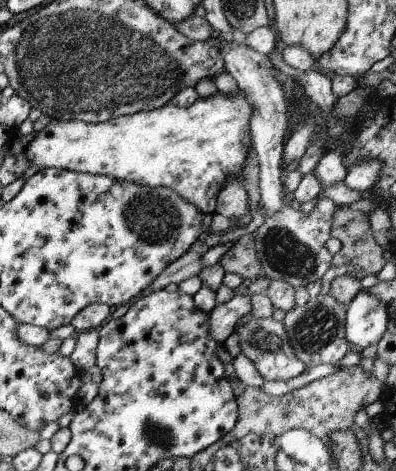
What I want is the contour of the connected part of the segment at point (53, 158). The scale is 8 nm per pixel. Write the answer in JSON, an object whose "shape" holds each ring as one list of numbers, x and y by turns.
{"shape":[[238,90,235,97,217,91,208,98,198,98,187,108,173,106,168,102,155,110,121,115,100,123,53,120,30,140,30,144,24,150,26,154,24,158,38,169,56,168,56,170,108,176,113,180,124,180,148,188,162,186,176,192,182,200,196,206,203,214,213,215,216,198,224,184,224,178,234,176,240,182,244,182,242,169,248,158,249,149,252,150,252,142,248,138,250,116,252,116,252,106,246,102,244,92]]}

